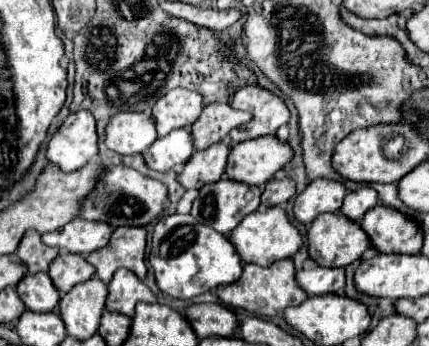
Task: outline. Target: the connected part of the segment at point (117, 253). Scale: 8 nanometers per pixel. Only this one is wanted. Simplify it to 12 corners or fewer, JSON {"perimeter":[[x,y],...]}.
{"perimeter":[[116,228],[86,260],[110,284],[118,268],[140,280],[146,230]]}

